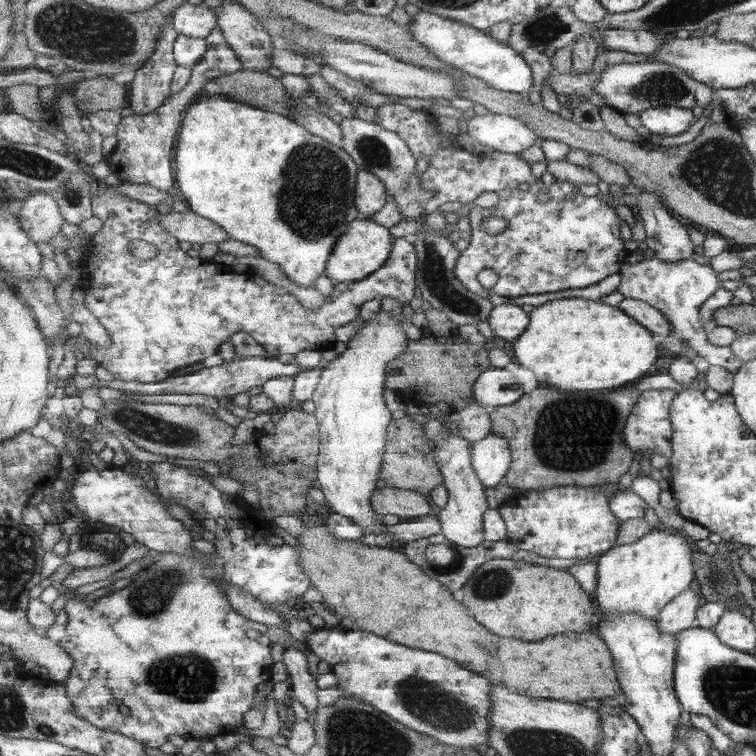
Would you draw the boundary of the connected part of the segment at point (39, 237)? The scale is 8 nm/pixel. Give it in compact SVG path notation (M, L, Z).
M40 192L25 200L19 212L19 221L36 242L48 243L61 232L66 220L52 193Z

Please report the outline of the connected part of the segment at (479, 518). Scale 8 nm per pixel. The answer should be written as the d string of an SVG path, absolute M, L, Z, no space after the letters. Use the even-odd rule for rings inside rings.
M429 416L426 426L427 435L433 441L433 455L439 461L439 469L448 491L448 503L438 512L441 520L441 532L451 543L467 548L477 548L485 540L484 514L489 510L483 482L479 480L472 462L472 443L462 438L462 435L449 434L443 428L443 422L437 416Z

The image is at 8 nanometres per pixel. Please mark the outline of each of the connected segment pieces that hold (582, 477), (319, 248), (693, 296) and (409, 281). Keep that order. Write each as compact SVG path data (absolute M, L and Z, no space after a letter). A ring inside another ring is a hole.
M545 387L511 406L491 409L492 432L511 442L512 464L505 482L518 494L557 486L617 486L633 464L633 449L625 443L624 431L641 394L637 389L597 390L593 404L593 392L571 392L567 406L565 392Z
M222 94L211 97L201 96L199 100L189 105L179 129L175 166L177 171L177 193L189 204L191 210L195 211L199 216L221 225L229 233L229 238L257 247L259 256L279 264L287 278L298 286L313 288L313 282L323 272L327 272L327 263L334 252L335 243L337 243L341 234L345 232L346 226L351 221L367 218L367 215L359 212L358 206L355 204L356 184L360 168L345 149L327 141L325 138L321 138L319 135L313 134L306 127L287 117L287 115L263 110L262 107L254 107Z
M654 255L650 259L630 264L625 262L619 274L621 283L618 291L626 298L643 300L661 310L673 325L673 341L684 340L697 354L708 360L712 366L727 368L727 371L736 374L744 366L744 361L732 352L729 346L715 346L708 338L708 329L703 326L701 306L705 304L718 289L721 281L718 273L711 265L699 265L694 260L686 258L678 263L667 263L661 257Z
M102 185L95 189L92 207L94 216L104 224L90 237L90 244L83 252L77 267L90 276L90 287L85 290L85 305L107 328L113 343L109 347L97 347L87 342L85 349L97 364L111 372L116 380L139 383L169 380L179 368L202 363L205 358L217 355L219 345L229 342L235 332L241 331L252 335L271 357L281 354L299 355L305 350L322 351L336 342L337 328L359 318L361 304L365 304L367 300L395 298L405 304L417 296L415 292L419 258L410 237L399 237L394 241L389 260L374 274L360 281L333 283L333 291L324 297L321 307L311 311L302 306L288 288L271 284L255 271L237 274L235 269L216 264L213 260L189 256L185 250L179 248L179 239L169 234L165 226L159 223L159 207L128 197L111 185ZM133 240L151 242L155 244L159 253L153 259L143 260L133 253Z

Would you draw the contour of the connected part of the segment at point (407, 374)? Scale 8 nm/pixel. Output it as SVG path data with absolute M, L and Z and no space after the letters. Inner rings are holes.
M432 307L426 313L429 326L423 328L423 337L419 340L407 340L405 351L387 366L387 387L392 387L396 394L410 390L418 400L436 405L444 402L450 406L468 405L469 388L479 376L492 368L490 352L481 345L467 341L460 332L460 326L449 315ZM457 388L461 394L457 394Z

